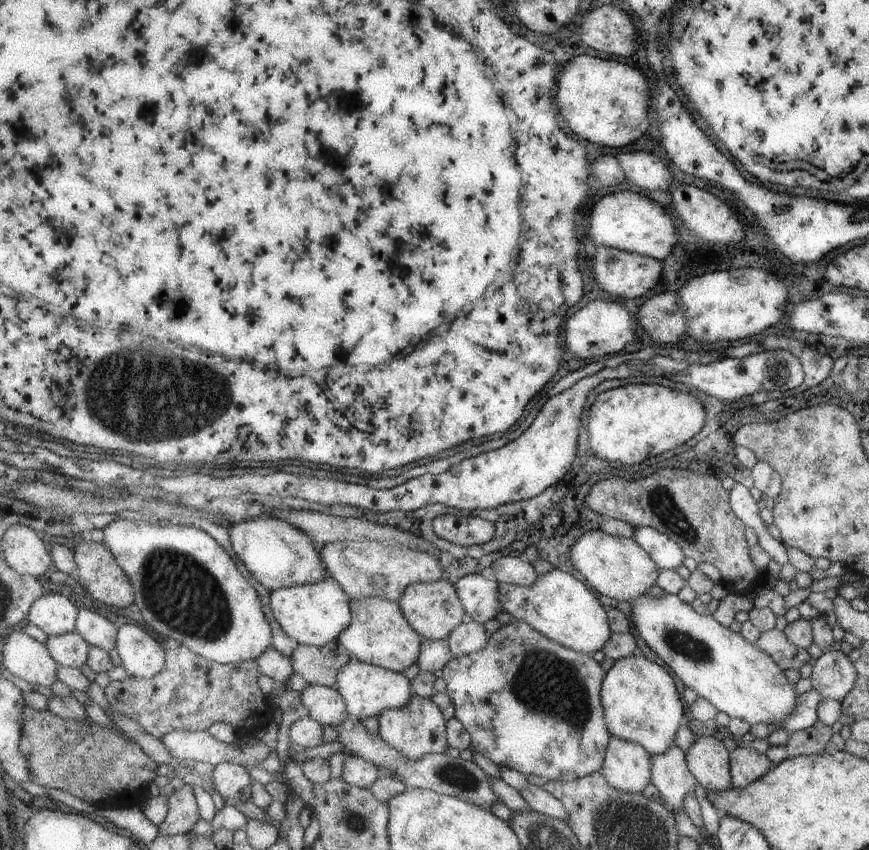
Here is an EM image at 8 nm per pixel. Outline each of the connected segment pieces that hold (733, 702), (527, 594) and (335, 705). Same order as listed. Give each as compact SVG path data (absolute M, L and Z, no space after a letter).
M647 592L631 599L629 604L633 624L645 644L663 660L663 664L685 687L707 699L718 711L730 718L745 720L750 726L757 723L778 723L792 711L798 695L793 685L785 680L783 671L778 670L770 656L749 644L740 633L734 633L729 627L719 624L710 614L697 614L691 604L682 601L677 595L664 593L656 598Z
M559 569L537 575L526 587L499 581L496 597L511 620L523 621L545 638L583 654L599 650L611 634L605 606L599 605L587 585Z
M307 685L299 692L299 700L309 718L320 725L334 726L345 717L346 706L341 695L333 687Z

